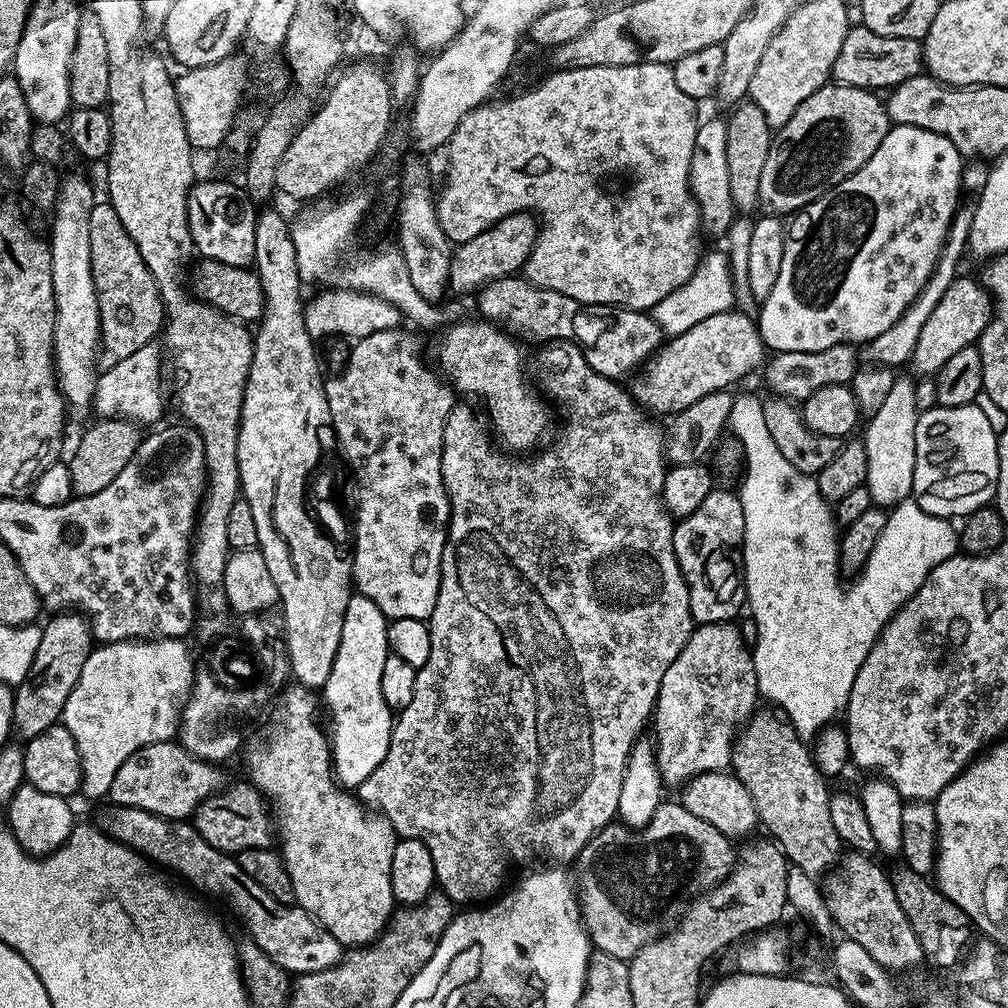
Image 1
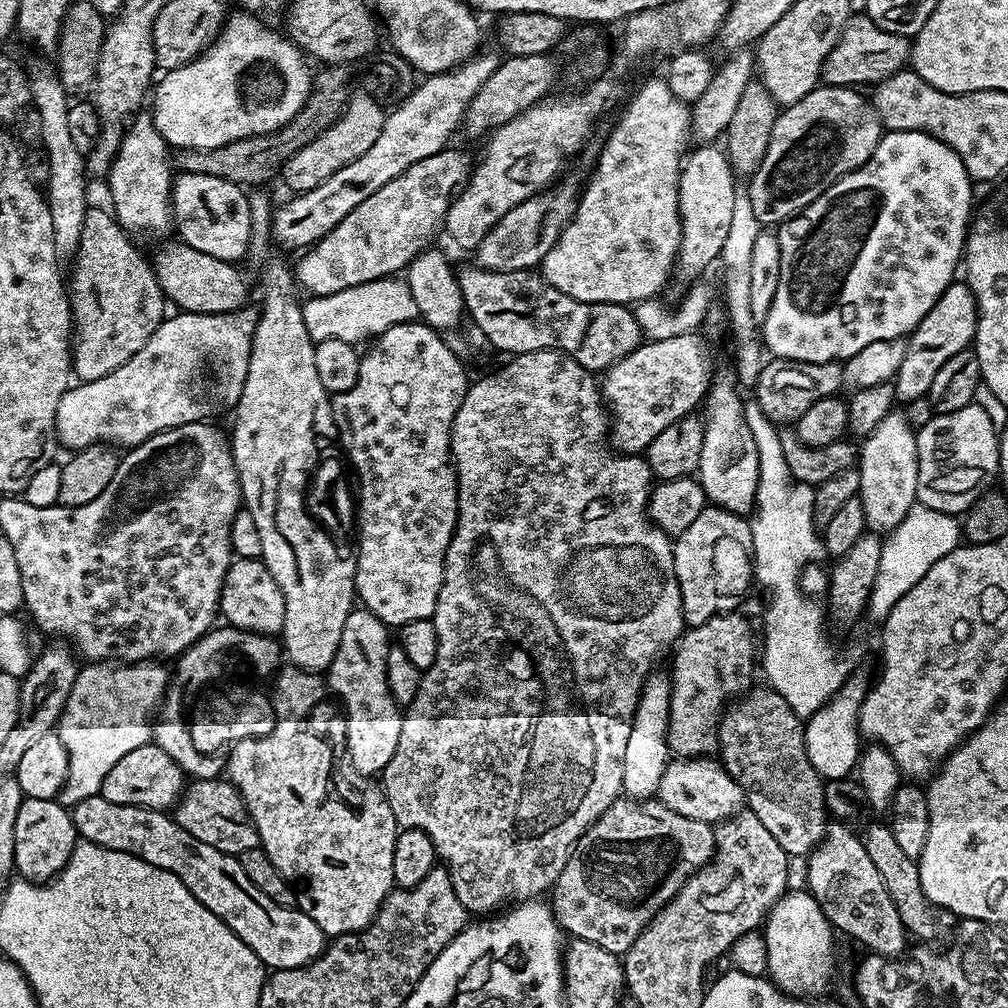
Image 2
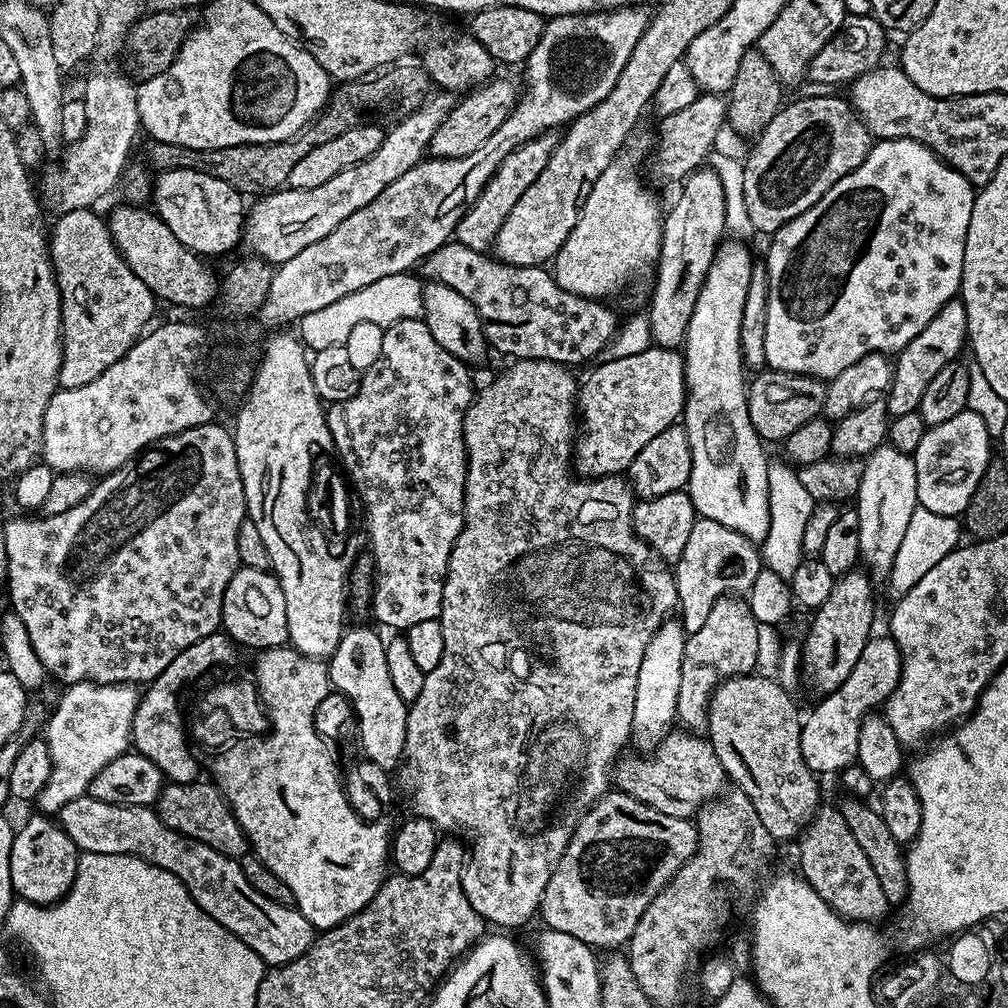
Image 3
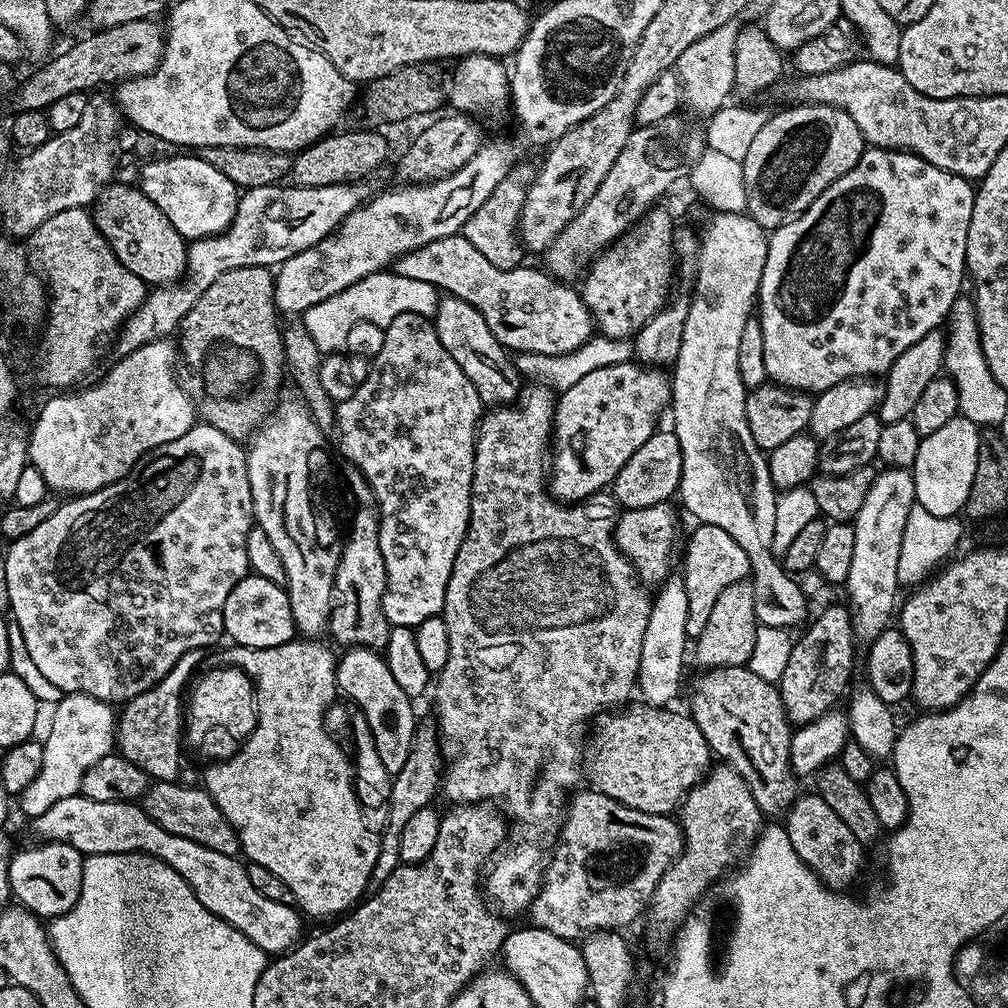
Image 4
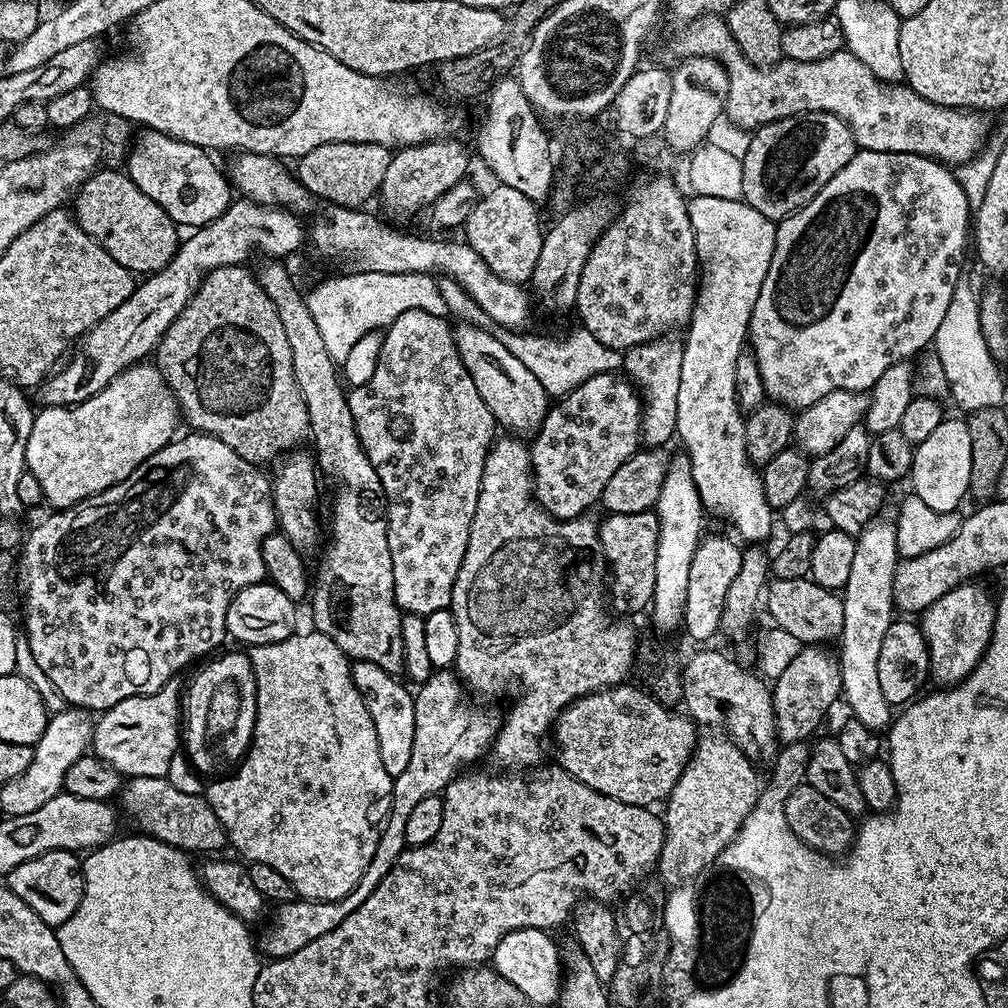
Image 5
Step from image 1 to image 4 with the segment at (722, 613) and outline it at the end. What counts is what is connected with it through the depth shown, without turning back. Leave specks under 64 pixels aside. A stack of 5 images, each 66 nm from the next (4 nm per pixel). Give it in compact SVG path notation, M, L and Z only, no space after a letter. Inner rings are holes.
M700 524L692 532L688 540L688 554L684 558L682 575L686 590L689 610L687 611L686 630L689 637L695 638L706 630L706 622L710 619L710 610L714 610L714 602L718 602L718 594L726 590L726 586L734 586L751 573L751 564L742 546L716 525Z

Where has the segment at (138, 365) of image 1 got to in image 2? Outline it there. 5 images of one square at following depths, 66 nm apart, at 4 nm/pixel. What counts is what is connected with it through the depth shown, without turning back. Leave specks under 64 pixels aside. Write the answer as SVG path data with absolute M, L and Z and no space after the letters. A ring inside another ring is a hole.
M245 306L237 312L206 314L177 311L175 315L169 315L161 320L152 337L146 342L146 346L142 346L142 350L138 350L134 358L122 362L118 370L110 370L110 374L97 380L77 383L69 387L66 394L62 394L62 402L58 402L56 414L56 439L63 447L65 444L66 447L72 448L68 450L79 450L103 444L135 446L168 428L203 421L204 404L196 397L192 383L195 382L204 360L212 363L212 392L216 395L217 402L225 404L228 410L235 409L236 403L242 398L242 386L246 386L248 359L252 349L252 339L256 333L257 309Z

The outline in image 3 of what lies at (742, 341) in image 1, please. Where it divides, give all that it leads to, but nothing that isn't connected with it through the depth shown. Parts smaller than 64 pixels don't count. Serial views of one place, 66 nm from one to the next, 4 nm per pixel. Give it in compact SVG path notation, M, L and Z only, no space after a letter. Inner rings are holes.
M653 346L642 354L600 362L578 388L579 431L574 436L574 464L588 478L615 476L627 470L646 442L658 438L662 430L683 417L688 399L684 357L675 348Z

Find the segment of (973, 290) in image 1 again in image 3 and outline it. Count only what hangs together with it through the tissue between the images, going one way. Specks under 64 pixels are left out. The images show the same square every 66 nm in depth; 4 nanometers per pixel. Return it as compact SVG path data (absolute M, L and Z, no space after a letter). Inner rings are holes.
M959 298L946 302L946 306L942 306L942 310L938 310L938 314L934 314L934 318L930 318L923 330L915 338L910 338L908 345L895 357L892 385L886 393L889 417L910 414L919 409L922 394L926 394L926 386L930 386L934 374L938 374L942 366L957 359L961 355L960 351L965 351L967 338L964 303Z

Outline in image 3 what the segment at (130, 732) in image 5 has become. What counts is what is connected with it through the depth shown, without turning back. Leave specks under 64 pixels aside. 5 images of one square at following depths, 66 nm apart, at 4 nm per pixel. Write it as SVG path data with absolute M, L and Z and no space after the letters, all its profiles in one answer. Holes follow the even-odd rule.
M220 630L214 631L206 638L194 642L194 646L186 646L186 650L182 650L182 654L178 654L178 658L174 658L174 662L170 662L170 666L166 666L166 670L162 670L162 674L158 674L158 678L154 678L143 689L140 705L137 706L136 713L134 714L130 744L135 751L142 753L146 758L150 758L150 762L154 762L154 766L158 766L158 770L163 774L165 781L173 784L191 784L199 777L196 775L200 772L195 758L192 757L191 750L188 749L190 740L186 735L186 728L184 732L184 720L180 717L180 691L191 680L198 679L203 672L208 672L211 668L218 667L219 664L230 663L235 658L236 651L238 651L238 648L231 636Z

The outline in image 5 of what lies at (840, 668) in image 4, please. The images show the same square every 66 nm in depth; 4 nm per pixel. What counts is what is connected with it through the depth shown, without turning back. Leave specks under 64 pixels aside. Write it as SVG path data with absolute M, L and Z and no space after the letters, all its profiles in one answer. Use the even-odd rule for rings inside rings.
M824 646L801 647L798 658L794 658L771 685L776 735L781 745L807 741L807 736L815 737L824 715L841 699L840 661L835 651L827 650Z

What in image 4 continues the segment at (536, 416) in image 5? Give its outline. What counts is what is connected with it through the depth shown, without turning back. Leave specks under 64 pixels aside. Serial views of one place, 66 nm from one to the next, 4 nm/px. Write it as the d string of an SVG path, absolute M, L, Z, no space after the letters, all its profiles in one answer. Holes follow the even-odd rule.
M441 295L434 323L442 346L446 346L450 358L454 358L458 366L462 366L462 374L466 374L466 378L474 382L485 405L508 406L515 401L512 399L516 395L516 399L521 395L522 377L516 368L515 359L510 355L509 349L500 344L498 338L494 338L490 326L486 326L486 318L481 312L474 310L470 302L457 296Z

